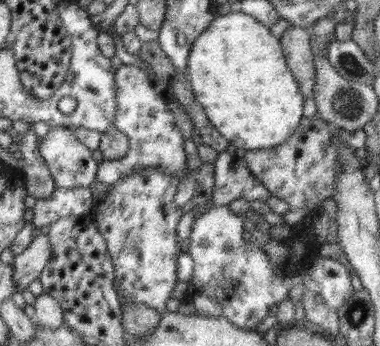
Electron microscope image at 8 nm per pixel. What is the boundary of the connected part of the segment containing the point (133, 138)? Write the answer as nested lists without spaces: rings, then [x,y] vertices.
[[[122,64],[115,72],[117,109],[113,129],[128,137],[128,152],[119,159],[103,159],[98,162],[95,179],[106,186],[114,184],[142,169],[159,168],[173,174],[178,183],[185,175],[186,153],[183,136],[175,124],[175,118],[164,97],[155,93],[145,71],[130,64]]]

